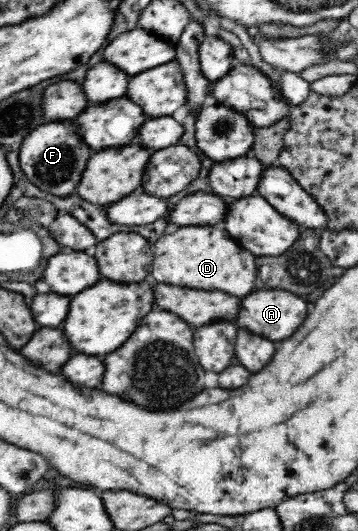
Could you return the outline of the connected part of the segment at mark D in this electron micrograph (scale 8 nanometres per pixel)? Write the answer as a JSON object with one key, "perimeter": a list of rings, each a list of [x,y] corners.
{"perimeter":[[[190,225],[161,237],[152,247],[155,255],[153,275],[159,283],[171,283],[189,289],[225,291],[235,297],[255,291],[255,255],[239,247],[225,229]]]}

